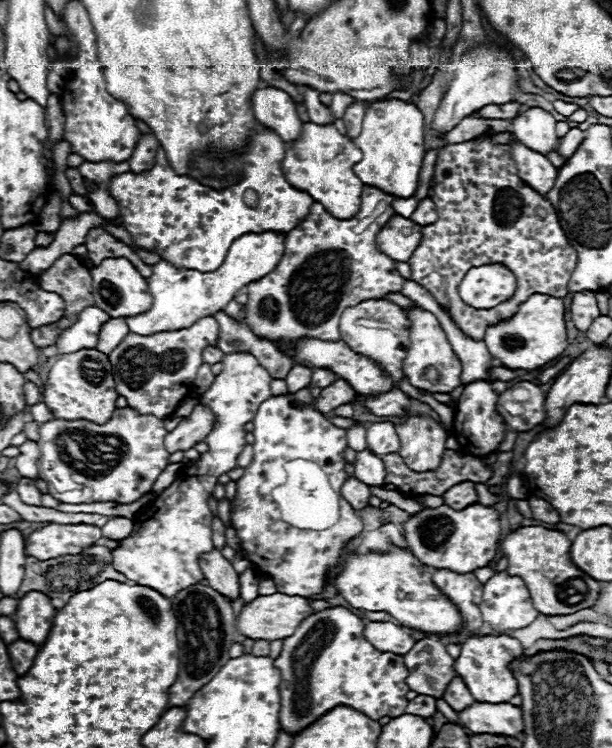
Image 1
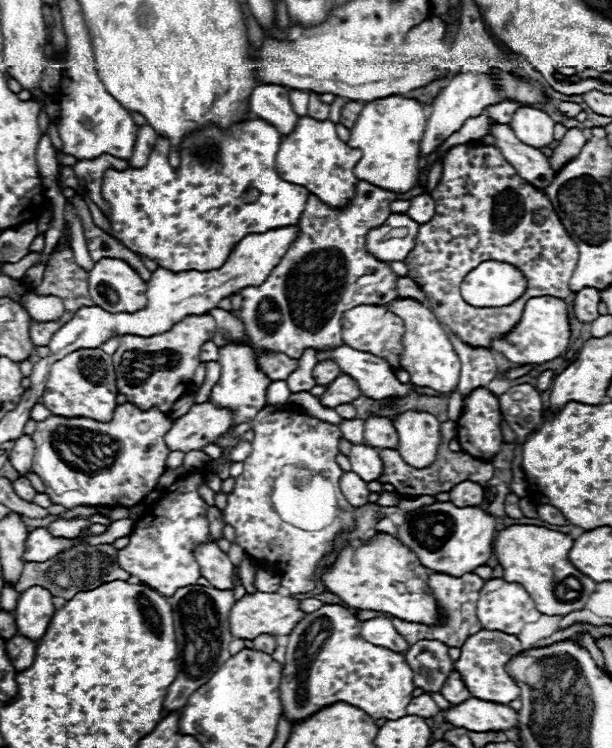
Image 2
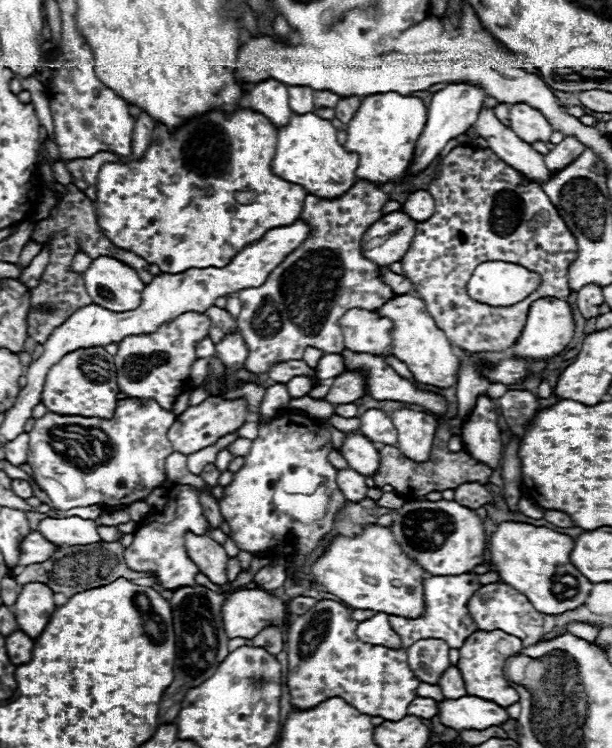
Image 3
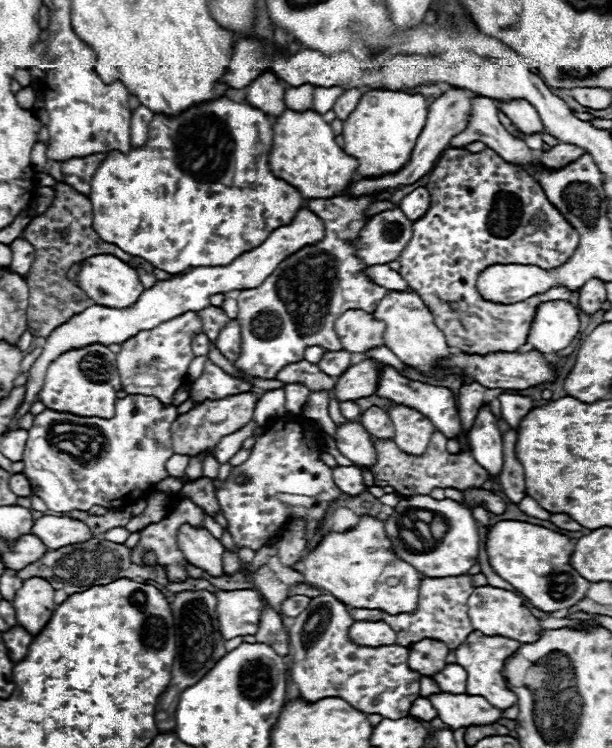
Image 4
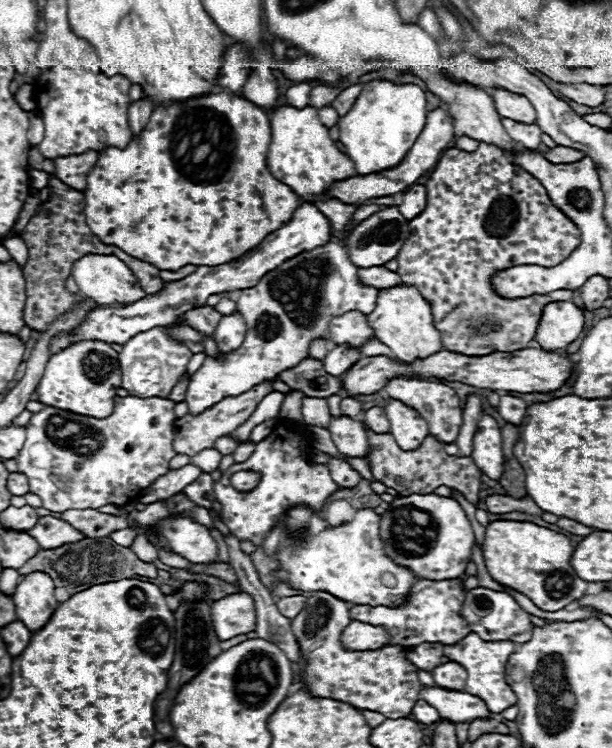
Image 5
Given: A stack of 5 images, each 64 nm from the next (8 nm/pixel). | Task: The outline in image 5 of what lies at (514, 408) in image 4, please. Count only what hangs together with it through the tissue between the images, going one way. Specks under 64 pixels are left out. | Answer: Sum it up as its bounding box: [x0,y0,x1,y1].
[498,396,528,426]

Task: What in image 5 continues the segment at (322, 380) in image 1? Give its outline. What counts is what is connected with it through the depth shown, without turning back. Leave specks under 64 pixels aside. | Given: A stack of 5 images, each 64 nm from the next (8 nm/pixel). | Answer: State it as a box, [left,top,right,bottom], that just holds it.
[322,344,360,376]

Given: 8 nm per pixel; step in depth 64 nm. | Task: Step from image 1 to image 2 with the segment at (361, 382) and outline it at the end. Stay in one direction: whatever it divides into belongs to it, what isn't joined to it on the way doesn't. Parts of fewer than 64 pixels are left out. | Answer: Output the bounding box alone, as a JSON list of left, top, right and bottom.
[318,344,412,398]

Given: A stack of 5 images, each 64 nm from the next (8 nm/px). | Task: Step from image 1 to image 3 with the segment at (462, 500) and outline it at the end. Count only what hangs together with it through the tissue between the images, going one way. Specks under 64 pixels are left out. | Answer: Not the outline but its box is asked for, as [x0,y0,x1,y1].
[456,482,494,510]

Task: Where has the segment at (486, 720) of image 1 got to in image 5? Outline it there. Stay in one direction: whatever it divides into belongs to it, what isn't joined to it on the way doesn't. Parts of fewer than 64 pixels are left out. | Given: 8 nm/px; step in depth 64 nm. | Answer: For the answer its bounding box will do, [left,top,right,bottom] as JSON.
[418,686,494,724]

